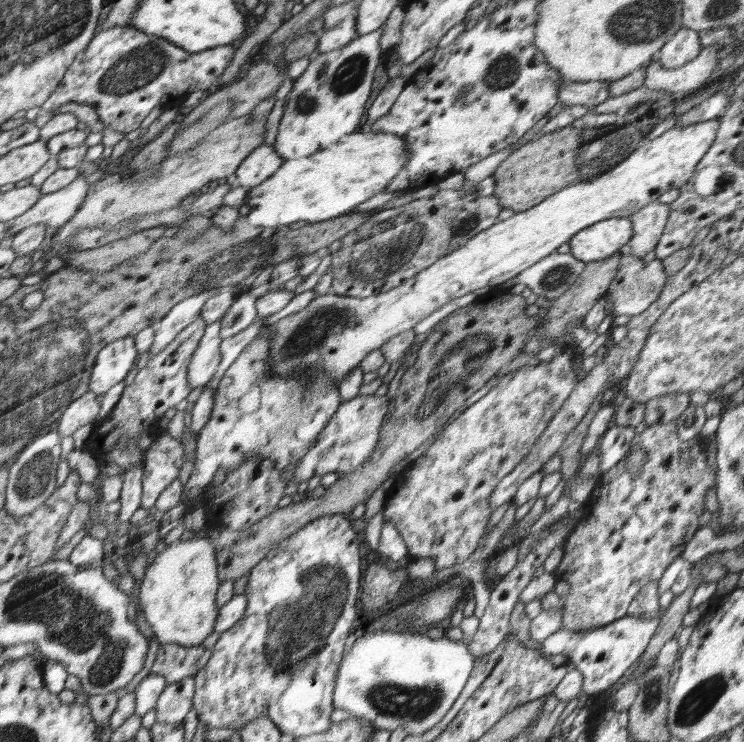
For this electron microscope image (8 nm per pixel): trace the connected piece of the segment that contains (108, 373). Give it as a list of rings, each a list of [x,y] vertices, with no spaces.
[[[132,335],[106,345],[97,354],[94,370],[89,378],[88,391],[98,395],[105,394],[135,368],[139,355]]]

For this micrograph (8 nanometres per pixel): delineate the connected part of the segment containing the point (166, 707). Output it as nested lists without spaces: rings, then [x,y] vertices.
[[[188,677],[166,685],[156,702],[156,723],[176,724],[184,722],[193,706],[195,680]]]

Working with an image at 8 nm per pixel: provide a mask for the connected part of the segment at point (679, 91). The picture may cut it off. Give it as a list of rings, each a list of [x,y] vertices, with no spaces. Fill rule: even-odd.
[[[718,45],[707,46],[696,58],[676,69],[664,68],[657,60],[650,59],[644,66],[644,86],[652,92],[661,90],[674,99],[690,98],[710,84],[710,75],[717,65],[718,53]]]

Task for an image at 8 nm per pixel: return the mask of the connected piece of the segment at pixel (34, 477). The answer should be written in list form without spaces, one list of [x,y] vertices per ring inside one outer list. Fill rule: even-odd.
[[[57,430],[46,431],[19,454],[18,462],[8,468],[5,509],[12,516],[32,514],[49,499],[57,488],[56,475],[60,463],[61,436]]]

